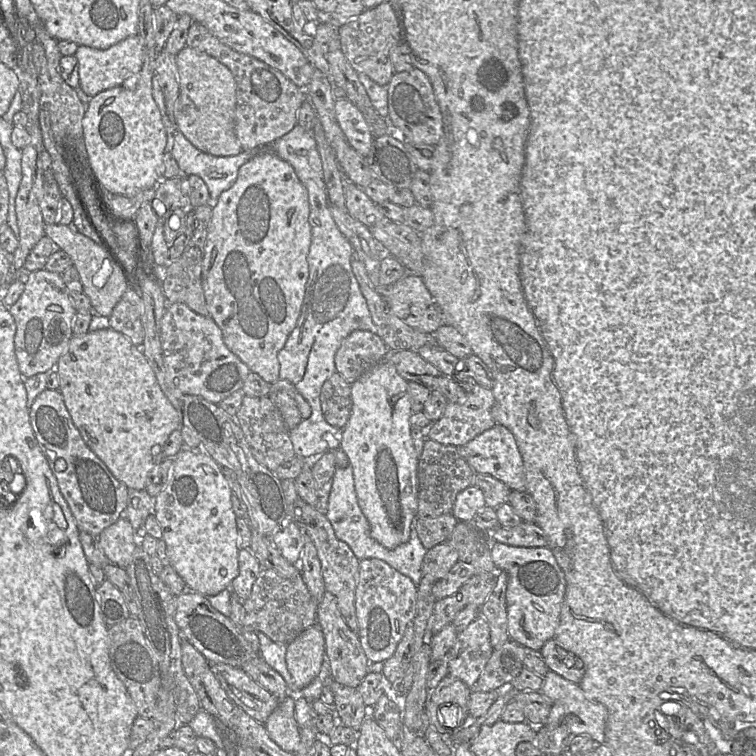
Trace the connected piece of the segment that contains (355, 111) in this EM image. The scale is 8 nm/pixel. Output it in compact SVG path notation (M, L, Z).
M347 98L335 100L337 121L348 143L363 157L368 157L375 140L363 113Z

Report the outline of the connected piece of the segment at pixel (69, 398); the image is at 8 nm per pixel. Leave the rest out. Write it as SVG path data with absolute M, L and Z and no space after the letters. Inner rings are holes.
M111 327L93 332L88 331L83 335L72 336L68 348L59 358L55 370L59 376L59 391L63 397L65 406L87 446L102 460L117 480L124 483L130 489L145 490L153 481L153 471L155 467L160 465L165 459L164 448L167 439L174 430L181 429L182 416L163 393L156 375L142 352L142 349L135 346L121 332L115 331Z

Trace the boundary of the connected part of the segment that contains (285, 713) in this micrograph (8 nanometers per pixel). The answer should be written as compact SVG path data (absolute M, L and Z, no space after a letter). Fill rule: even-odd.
M286 695L279 700L279 705L267 718L264 726L270 738L282 750L296 752L301 738L300 727L295 719L295 699Z

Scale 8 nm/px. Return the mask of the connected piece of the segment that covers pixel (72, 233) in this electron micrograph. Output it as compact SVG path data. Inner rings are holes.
M46 224L45 234L71 257L73 265L80 275L84 291L90 299L93 312L96 315L109 318L123 294L129 287L132 287L131 277L122 270L102 244L97 244L79 233L75 227Z

